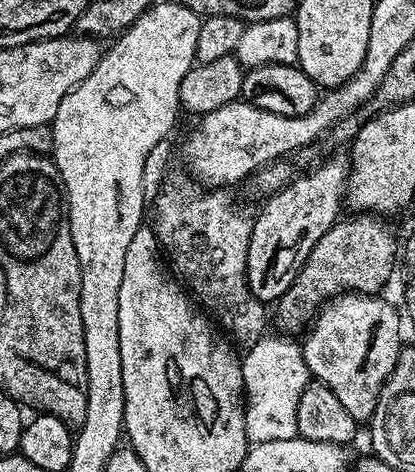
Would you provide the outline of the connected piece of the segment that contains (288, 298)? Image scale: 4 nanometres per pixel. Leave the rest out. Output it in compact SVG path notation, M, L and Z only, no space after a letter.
M354 214L350 220L345 218L337 219L335 224L318 238L314 250L306 258L302 270L298 270L298 278L282 294L280 300L275 301L276 316L274 312L274 324L277 324L279 331L284 334L303 333L313 323L314 317L321 307L329 300L345 294L359 294L362 296L374 296L383 293L387 286L388 279L392 276L392 263L398 260L398 240L396 244L396 232L391 228L389 221L379 214Z

